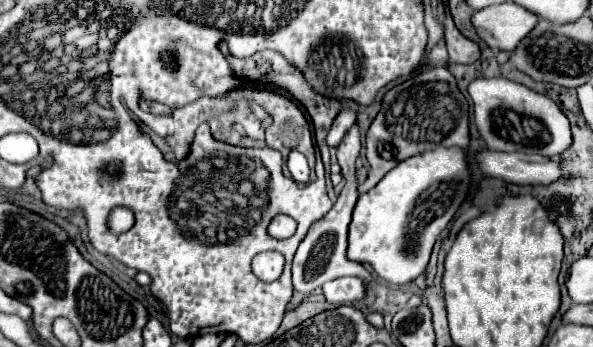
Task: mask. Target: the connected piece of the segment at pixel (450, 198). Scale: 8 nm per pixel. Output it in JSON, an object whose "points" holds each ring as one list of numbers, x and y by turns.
{"points":[[436,148,400,162,368,194,362,194,358,198,348,232,348,258,356,262,368,262,372,270,390,284,410,284,414,278,424,274,438,234,458,212,462,200,468,194,468,188,470,172,462,148]]}

